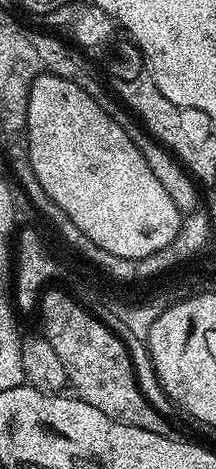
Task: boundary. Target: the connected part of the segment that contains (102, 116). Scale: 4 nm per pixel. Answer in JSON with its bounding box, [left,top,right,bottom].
[26,74,182,260]

